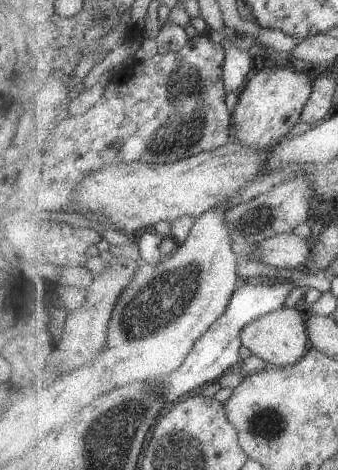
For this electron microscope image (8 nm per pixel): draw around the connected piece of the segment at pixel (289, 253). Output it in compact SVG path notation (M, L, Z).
M293 233L274 235L259 243L248 258L255 258L272 267L302 270L311 255L309 239L300 238Z

